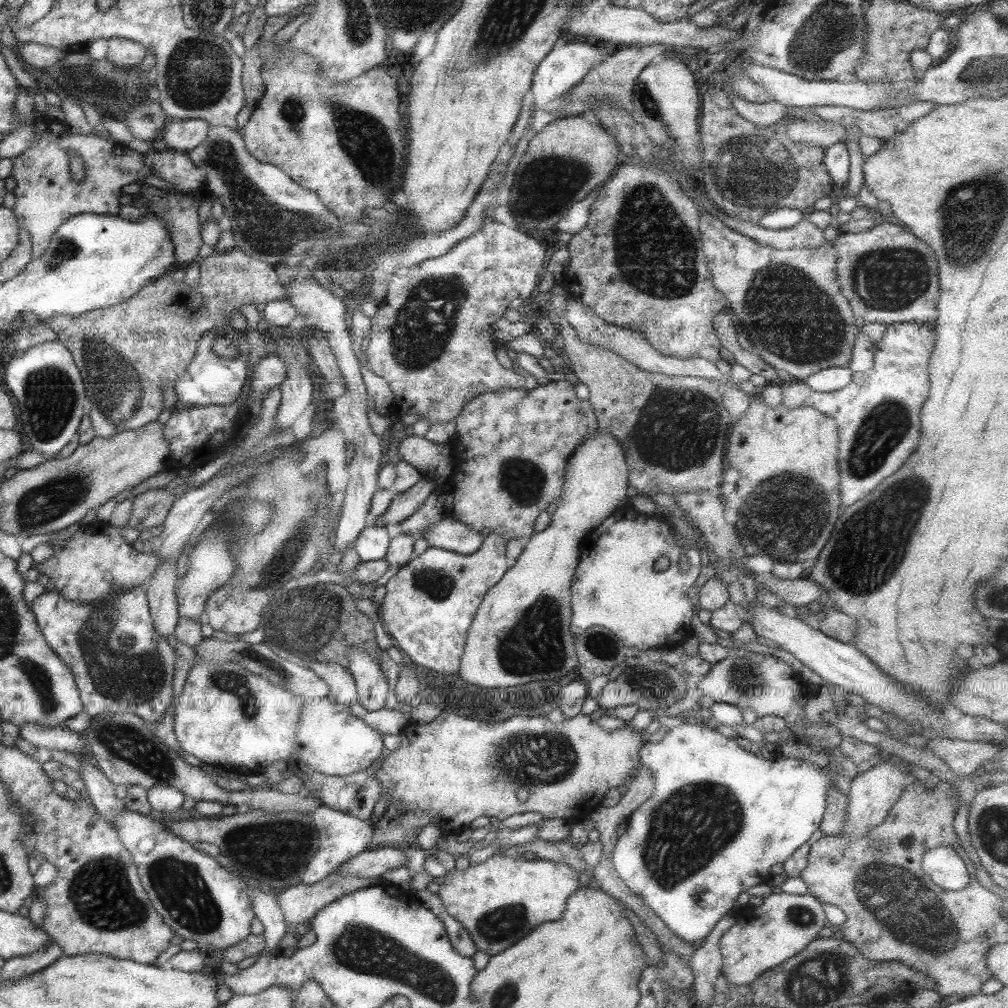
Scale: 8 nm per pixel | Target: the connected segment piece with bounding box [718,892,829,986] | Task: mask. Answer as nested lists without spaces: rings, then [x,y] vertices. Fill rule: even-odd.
[[[771,893],[751,910],[751,918],[745,924],[733,923],[733,928],[729,927],[719,937],[721,975],[725,975],[725,979],[733,985],[748,985],[765,970],[803,950],[809,941],[817,938],[818,931],[825,925],[829,923],[814,896],[808,893]]]

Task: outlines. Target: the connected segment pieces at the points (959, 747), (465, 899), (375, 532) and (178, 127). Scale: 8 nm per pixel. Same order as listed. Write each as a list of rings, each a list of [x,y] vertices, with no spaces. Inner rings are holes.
[[[937,736],[927,737],[924,748],[937,755],[957,778],[971,776],[975,769],[992,760],[997,753],[988,742],[949,740]]]
[[[518,851],[496,853],[484,862],[469,865],[465,870],[453,868],[445,873],[437,890],[437,896],[443,903],[445,912],[467,930],[476,950],[489,956],[509,948],[539,924],[559,919],[569,896],[581,887],[577,879],[578,873],[571,866],[537,858],[527,860],[519,855]]]
[[[368,523],[357,533],[353,541],[353,550],[359,556],[359,562],[384,558],[389,544],[387,529],[381,525]]]
[[[199,119],[169,120],[161,128],[158,139],[173,151],[183,153],[202,144],[203,140],[206,140],[209,128],[205,121]]]

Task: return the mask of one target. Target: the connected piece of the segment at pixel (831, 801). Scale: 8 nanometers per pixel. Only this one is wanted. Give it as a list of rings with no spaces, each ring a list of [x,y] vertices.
[[[835,786],[827,788],[825,808],[817,830],[822,836],[837,836],[841,832],[841,826],[845,822],[845,810],[847,810],[847,797],[839,792]]]

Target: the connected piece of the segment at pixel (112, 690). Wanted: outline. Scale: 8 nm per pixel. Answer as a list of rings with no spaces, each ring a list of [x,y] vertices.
[[[48,587],[33,603],[29,604],[36,626],[39,628],[48,648],[67,666],[74,678],[81,711],[88,717],[99,713],[131,713],[141,717],[148,725],[159,722],[171,704],[173,697],[172,676],[174,675],[174,650],[165,638],[154,630],[144,587],[131,587],[115,596],[83,603],[65,600]]]

